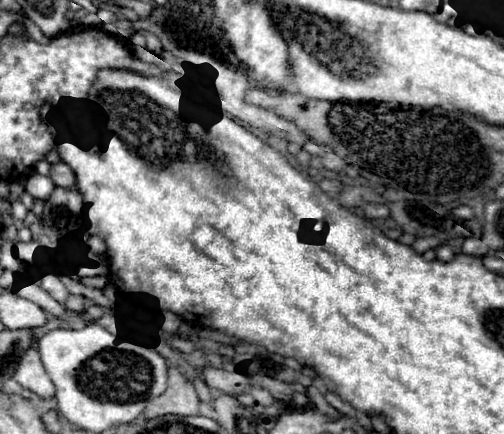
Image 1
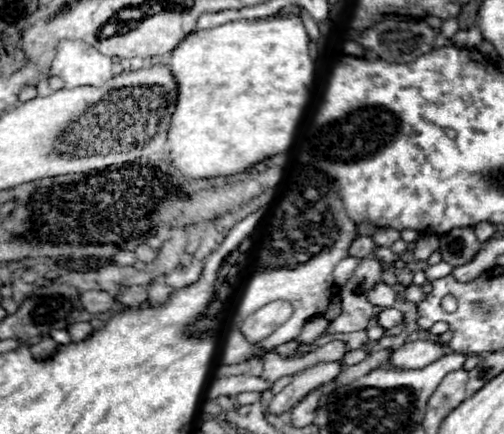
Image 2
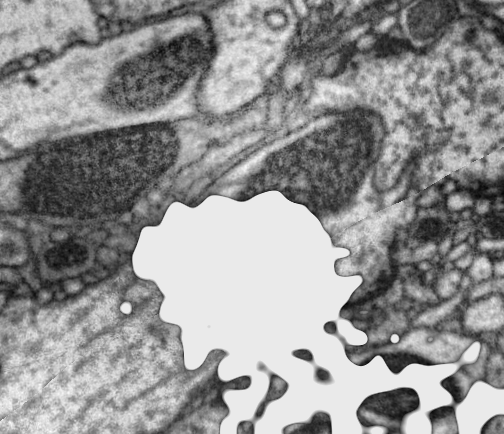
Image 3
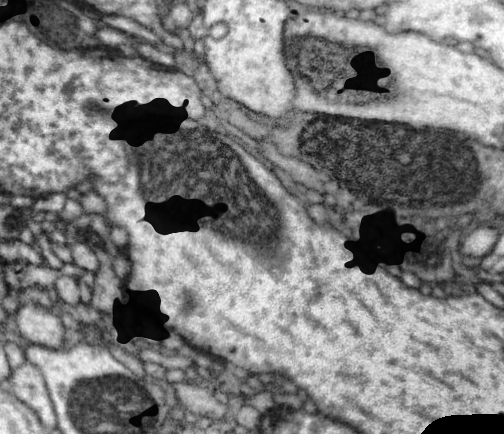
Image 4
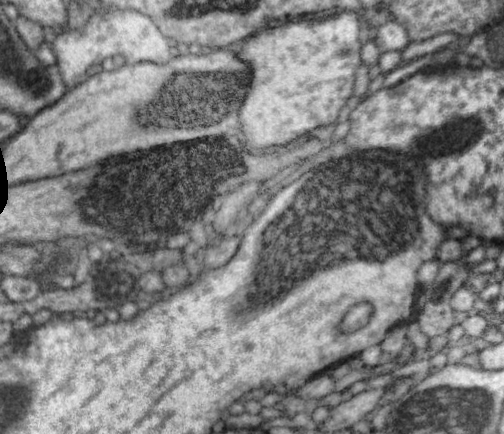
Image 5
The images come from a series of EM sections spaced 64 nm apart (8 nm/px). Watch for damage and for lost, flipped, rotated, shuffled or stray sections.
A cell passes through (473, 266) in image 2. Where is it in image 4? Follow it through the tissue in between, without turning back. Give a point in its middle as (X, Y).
(13, 250)

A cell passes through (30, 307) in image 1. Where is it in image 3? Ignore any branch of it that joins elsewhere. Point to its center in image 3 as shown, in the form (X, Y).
(489, 314)

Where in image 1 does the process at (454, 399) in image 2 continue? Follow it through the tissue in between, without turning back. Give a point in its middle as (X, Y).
(30, 376)

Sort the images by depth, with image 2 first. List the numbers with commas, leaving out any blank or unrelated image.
2, 5, 4, 3, 1

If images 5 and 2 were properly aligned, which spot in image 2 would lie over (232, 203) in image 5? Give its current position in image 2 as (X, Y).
(178, 230)

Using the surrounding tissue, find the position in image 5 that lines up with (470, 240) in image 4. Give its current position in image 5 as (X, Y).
(70, 254)

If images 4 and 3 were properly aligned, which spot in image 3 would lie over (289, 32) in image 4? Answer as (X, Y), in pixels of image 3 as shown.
(195, 37)

